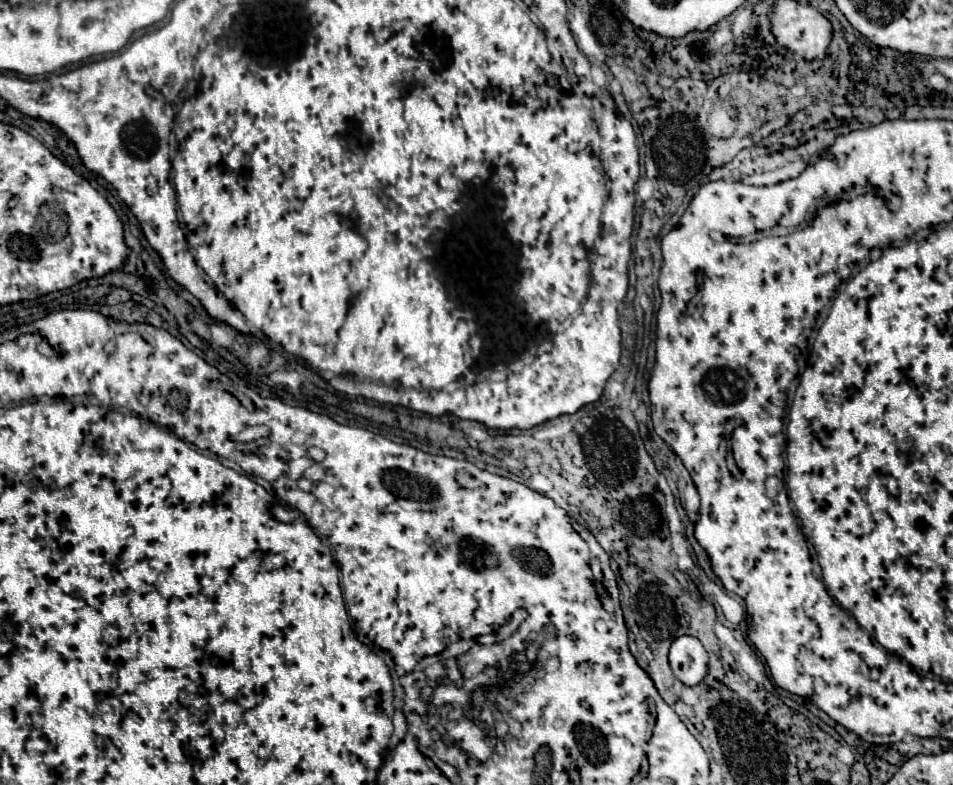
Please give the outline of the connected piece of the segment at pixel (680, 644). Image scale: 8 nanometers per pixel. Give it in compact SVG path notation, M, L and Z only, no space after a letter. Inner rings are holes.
M680 636L670 646L670 668L678 680L700 684L708 674L708 652L694 636Z

